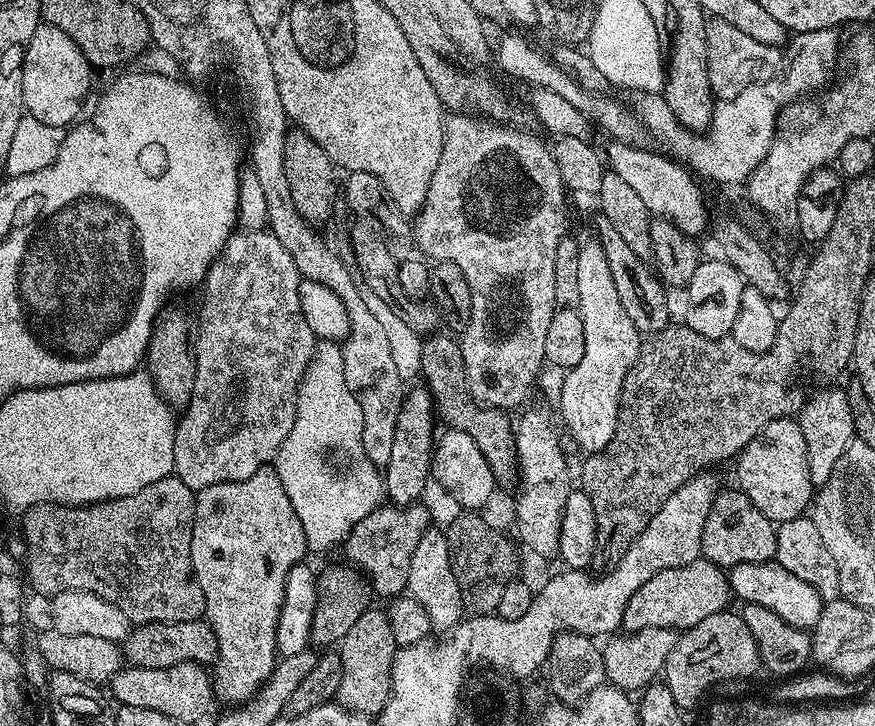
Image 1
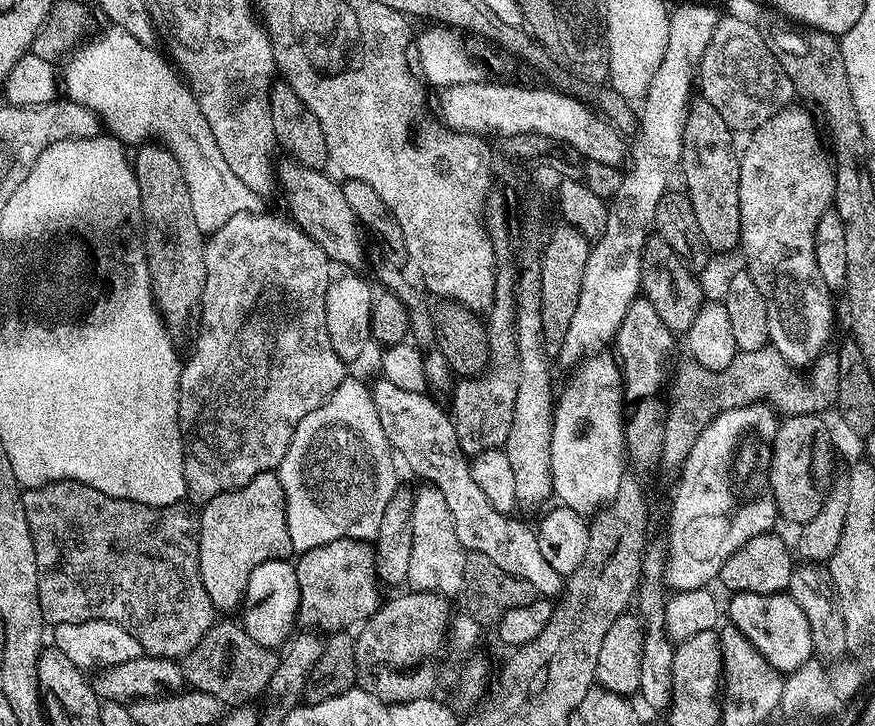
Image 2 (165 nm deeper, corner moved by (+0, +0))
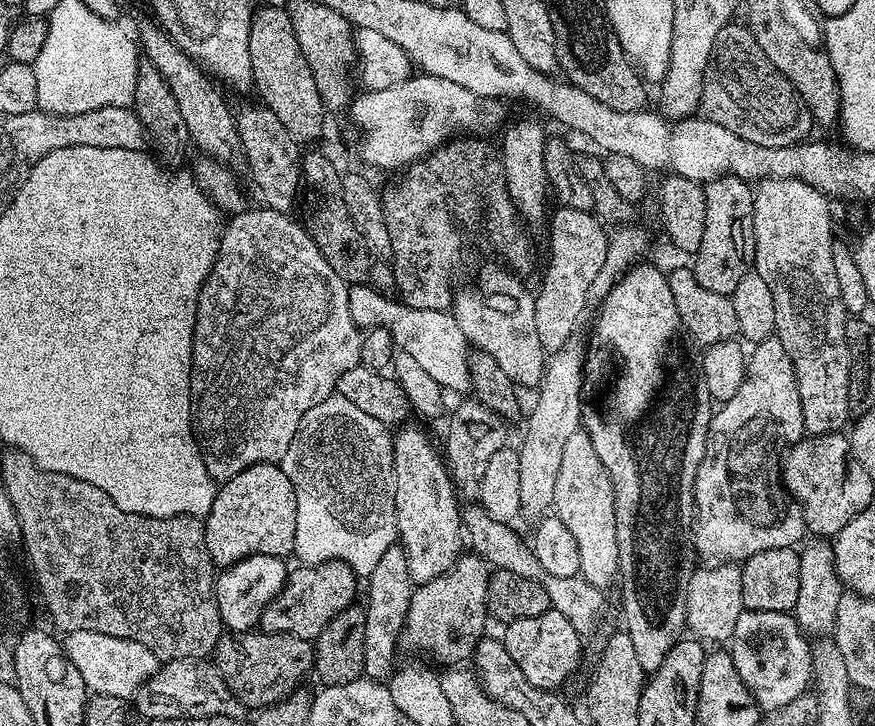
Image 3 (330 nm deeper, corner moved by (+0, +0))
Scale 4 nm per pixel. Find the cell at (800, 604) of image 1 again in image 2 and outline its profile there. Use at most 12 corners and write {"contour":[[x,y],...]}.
{"contour":[[784,592],[731,593],[726,616],[782,674],[813,650]]}

